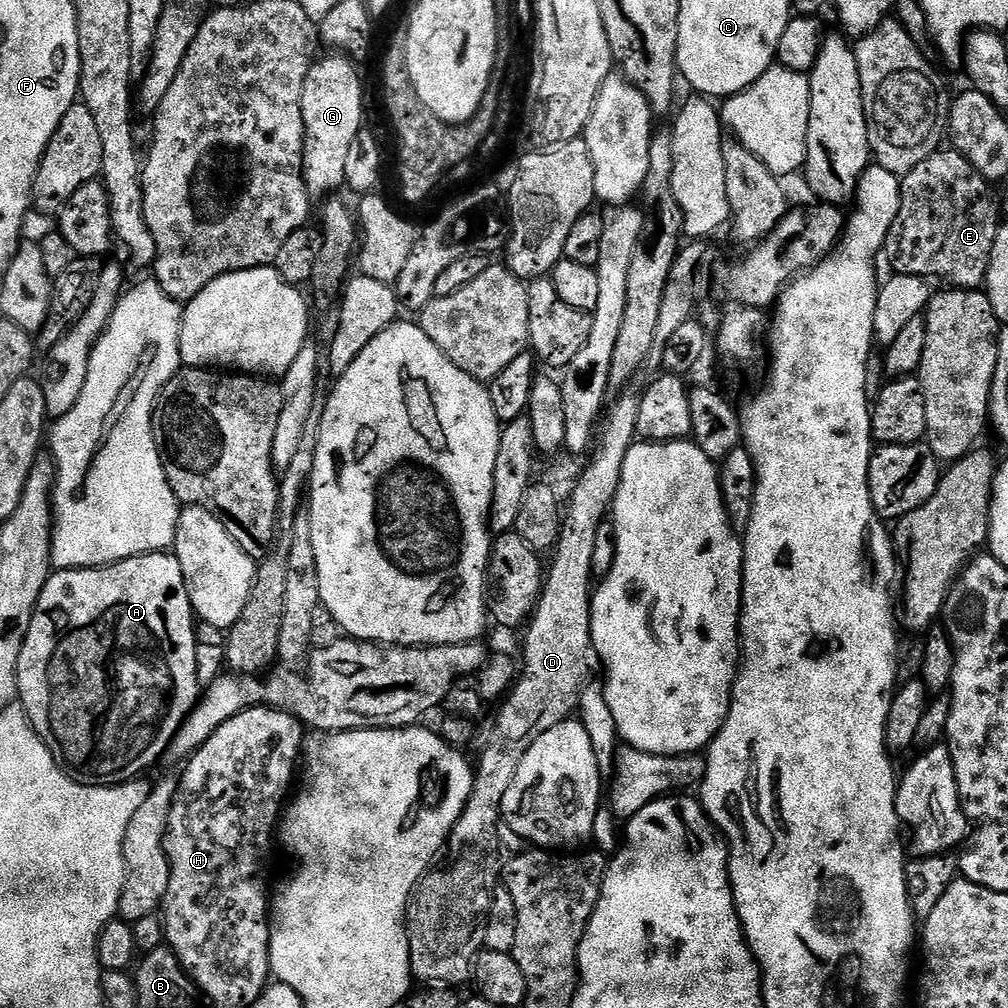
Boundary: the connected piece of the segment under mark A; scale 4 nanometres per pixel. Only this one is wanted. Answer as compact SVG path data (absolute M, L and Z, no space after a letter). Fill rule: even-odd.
M171 551L147 552L144 556L131 556L119 560L116 564L106 564L103 568L69 568L51 573L36 603L36 609L30 622L30 630L24 639L22 654L18 654L18 670L16 671L16 691L19 703L24 706L32 728L42 738L42 742L50 750L56 765L72 780L79 784L99 784L115 786L126 784L141 775L143 768L148 768L156 759L163 757L176 736L176 731L184 724L184 720L196 707L202 695L200 684L200 664L196 661L198 645L196 643L197 625L194 621L192 603L186 590L186 582L182 578L182 566L178 566L178 558Z

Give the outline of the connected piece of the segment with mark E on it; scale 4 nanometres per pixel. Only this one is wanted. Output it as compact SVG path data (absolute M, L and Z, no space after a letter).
M941 150L926 162L918 162L901 179L898 218L894 218L882 249L891 271L945 280L952 290L979 289L988 279L990 254L1002 223L998 196L992 188L961 152Z

